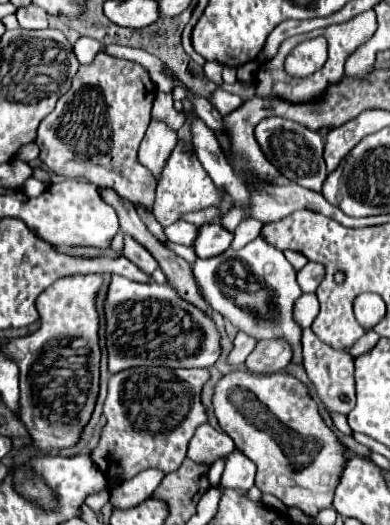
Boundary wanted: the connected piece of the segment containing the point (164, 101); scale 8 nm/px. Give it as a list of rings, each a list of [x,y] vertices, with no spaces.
[[[157,93],[153,109],[151,109],[151,117],[153,119],[163,119],[163,123],[167,123],[167,127],[175,127],[175,131],[181,127],[181,113],[173,107],[173,99],[167,93]]]

